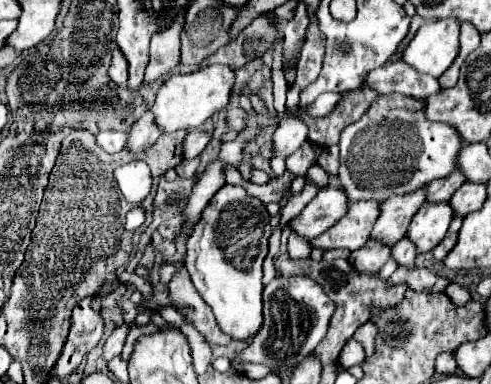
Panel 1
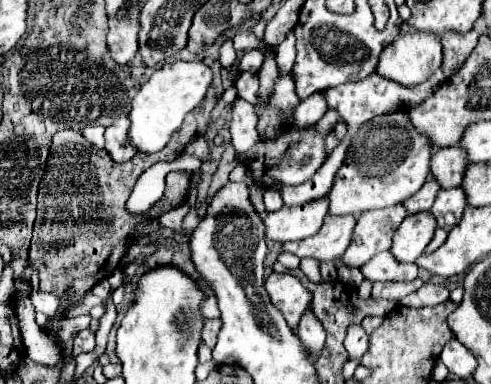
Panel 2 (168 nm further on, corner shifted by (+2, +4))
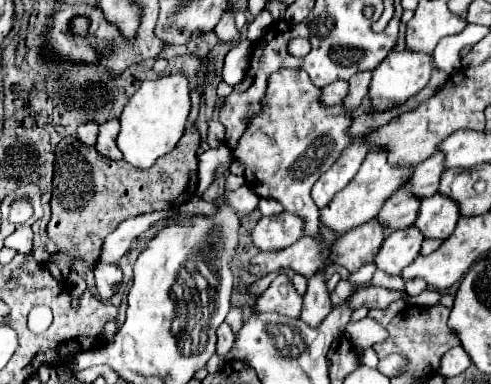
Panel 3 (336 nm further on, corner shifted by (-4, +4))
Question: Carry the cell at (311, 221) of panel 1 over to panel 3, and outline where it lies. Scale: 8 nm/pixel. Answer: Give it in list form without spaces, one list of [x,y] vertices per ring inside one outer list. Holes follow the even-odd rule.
[[[289,212],[265,216],[251,228],[251,240],[261,252],[277,252],[303,236],[303,222]]]

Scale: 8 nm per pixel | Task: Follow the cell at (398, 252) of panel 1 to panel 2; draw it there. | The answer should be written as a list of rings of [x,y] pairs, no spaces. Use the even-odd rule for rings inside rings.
[[[381,252],[373,256],[365,266],[361,266],[361,272],[365,278],[377,282],[389,282],[389,280],[413,280],[417,278],[417,266],[415,264],[401,264],[393,254]]]

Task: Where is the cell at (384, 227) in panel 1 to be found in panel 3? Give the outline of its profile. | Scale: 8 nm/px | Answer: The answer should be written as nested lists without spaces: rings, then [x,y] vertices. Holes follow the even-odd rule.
[[[373,220],[345,232],[333,244],[331,262],[343,266],[347,272],[359,270],[361,266],[373,262],[381,242],[385,240],[385,234],[387,232],[383,232],[383,228]]]

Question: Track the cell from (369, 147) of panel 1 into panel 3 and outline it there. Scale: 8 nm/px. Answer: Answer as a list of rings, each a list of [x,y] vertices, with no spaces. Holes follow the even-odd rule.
[[[371,150],[367,154],[367,158],[363,160],[359,172],[355,174],[355,178],[339,192],[335,194],[335,198],[329,202],[329,206],[325,206],[321,210],[321,226],[325,224],[333,224],[333,226],[325,226],[337,234],[345,234],[347,230],[353,230],[369,220],[373,220],[377,216],[377,212],[381,210],[383,202],[397,190],[401,190],[405,186],[405,182],[411,178],[413,168],[411,166],[391,166],[387,162],[387,154],[383,154],[383,150]]]

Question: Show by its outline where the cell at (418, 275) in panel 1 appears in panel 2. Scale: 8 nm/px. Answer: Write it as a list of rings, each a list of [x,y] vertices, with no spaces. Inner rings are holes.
[[[415,278],[413,282],[375,282],[373,284],[373,298],[387,298],[387,300],[399,300],[423,286],[421,278]]]

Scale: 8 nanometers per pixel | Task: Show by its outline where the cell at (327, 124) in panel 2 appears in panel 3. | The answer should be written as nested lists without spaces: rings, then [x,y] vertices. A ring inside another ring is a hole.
[[[359,72],[359,74],[351,76],[351,80],[349,80],[349,94],[343,100],[347,108],[355,110],[363,102],[363,98],[367,96],[369,80],[371,80],[371,72]]]

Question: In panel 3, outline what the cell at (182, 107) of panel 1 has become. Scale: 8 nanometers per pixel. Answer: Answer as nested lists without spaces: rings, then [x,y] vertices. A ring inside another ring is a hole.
[[[169,74],[141,82],[139,90],[129,98],[119,116],[121,128],[115,138],[117,148],[123,152],[123,158],[129,164],[139,168],[151,168],[159,156],[171,152],[177,146],[179,138],[183,136],[191,108],[189,92],[189,80],[183,74]]]

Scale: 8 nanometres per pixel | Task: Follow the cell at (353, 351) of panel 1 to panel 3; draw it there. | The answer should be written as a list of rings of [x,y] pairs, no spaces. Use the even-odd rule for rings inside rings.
[[[363,318],[363,320],[347,326],[345,338],[353,344],[355,350],[363,350],[377,342],[383,342],[387,338],[387,330],[373,318]]]

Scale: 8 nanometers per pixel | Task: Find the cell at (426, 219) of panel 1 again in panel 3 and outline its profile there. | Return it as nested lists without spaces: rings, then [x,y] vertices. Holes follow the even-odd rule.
[[[415,226],[395,230],[383,240],[383,246],[379,248],[373,264],[387,274],[401,274],[401,270],[419,256],[421,242],[423,234]]]

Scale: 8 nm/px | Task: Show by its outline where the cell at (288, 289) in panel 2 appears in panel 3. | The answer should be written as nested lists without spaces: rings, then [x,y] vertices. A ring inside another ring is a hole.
[[[279,274],[271,282],[271,286],[255,300],[251,310],[255,314],[277,312],[287,318],[297,318],[301,312],[301,304],[303,304],[303,296],[297,294],[297,290],[293,288],[293,284],[285,274]]]

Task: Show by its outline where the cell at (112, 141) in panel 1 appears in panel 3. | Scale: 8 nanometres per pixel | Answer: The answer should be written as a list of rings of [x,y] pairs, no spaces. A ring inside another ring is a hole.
[[[83,124],[77,130],[77,138],[81,138],[81,142],[85,146],[93,146],[95,144],[95,138],[97,138],[97,126],[95,124]]]

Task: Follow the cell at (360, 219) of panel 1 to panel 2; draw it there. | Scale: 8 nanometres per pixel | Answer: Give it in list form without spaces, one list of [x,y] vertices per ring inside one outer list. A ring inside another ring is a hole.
[[[327,214],[321,230],[315,236],[297,242],[285,242],[283,250],[299,258],[309,256],[315,260],[335,260],[347,250],[349,242],[353,240],[355,222],[357,218],[353,214],[341,218],[333,218]]]

